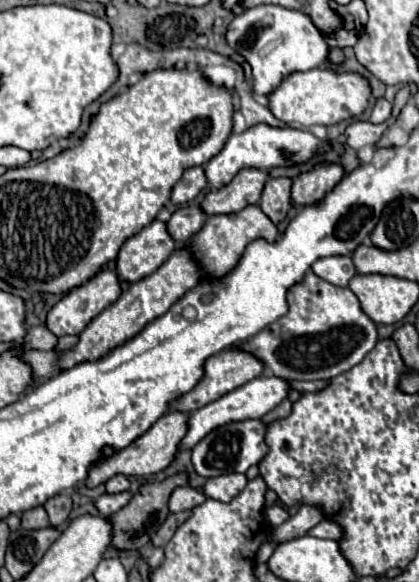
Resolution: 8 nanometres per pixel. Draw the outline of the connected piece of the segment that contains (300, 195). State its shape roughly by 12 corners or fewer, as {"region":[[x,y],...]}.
{"region":[[324,161],[294,179],[292,203],[310,205],[342,177],[340,163]]}

